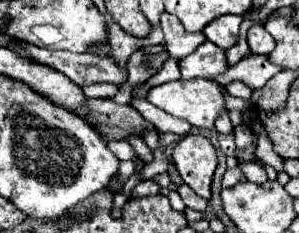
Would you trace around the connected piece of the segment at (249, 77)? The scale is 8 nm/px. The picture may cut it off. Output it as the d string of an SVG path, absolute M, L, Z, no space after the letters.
M252 55L252 57L244 57L242 61L238 61L228 73L214 77L214 81L220 85L228 85L232 81L242 81L250 89L256 91L256 89L262 89L266 85L266 81L280 71L282 71L282 67L272 65L266 57Z

